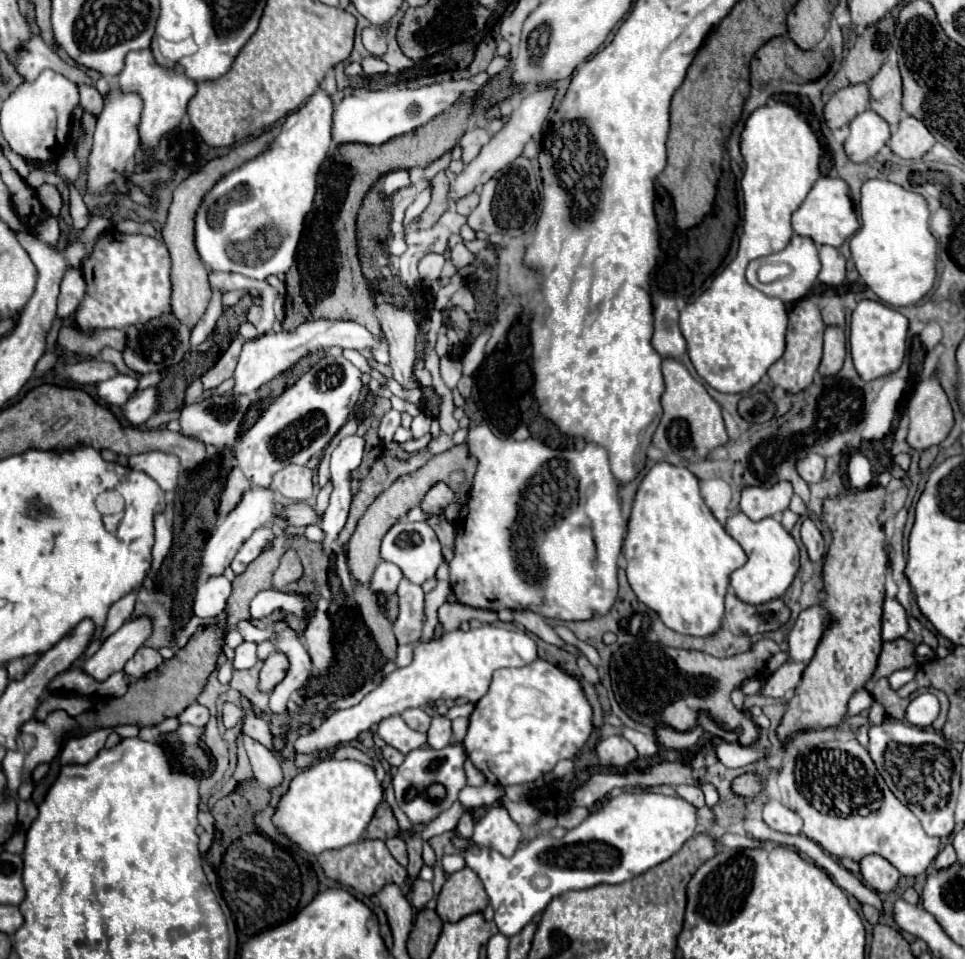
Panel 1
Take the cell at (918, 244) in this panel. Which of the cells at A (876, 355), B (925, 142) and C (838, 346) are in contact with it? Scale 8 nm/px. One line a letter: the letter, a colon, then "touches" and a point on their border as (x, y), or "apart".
A: touches (887, 305)
B: apart
C: apart

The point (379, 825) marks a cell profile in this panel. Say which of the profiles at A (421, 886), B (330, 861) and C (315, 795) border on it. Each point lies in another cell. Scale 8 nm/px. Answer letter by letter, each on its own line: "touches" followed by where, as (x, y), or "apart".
A: apart
B: touches (375, 838)
C: touches (371, 818)

